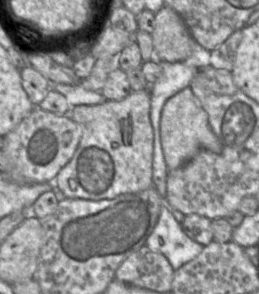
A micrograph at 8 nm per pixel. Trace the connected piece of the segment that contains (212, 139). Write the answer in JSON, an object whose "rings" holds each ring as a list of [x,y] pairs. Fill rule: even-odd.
{"rings":[[[190,86],[170,97],[164,104],[160,119],[160,140],[168,173],[187,163],[200,150],[216,154],[222,151],[222,144],[209,125],[208,115]]]}

